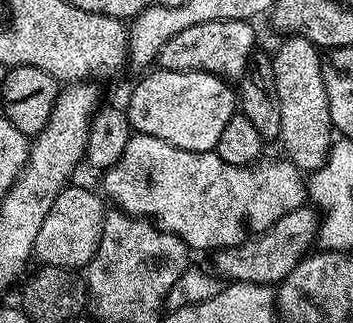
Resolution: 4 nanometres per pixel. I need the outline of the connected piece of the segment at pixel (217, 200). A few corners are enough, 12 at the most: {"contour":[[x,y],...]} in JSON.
{"contour":[[135,132],[102,175],[192,251],[305,205],[290,160],[225,164]]}

